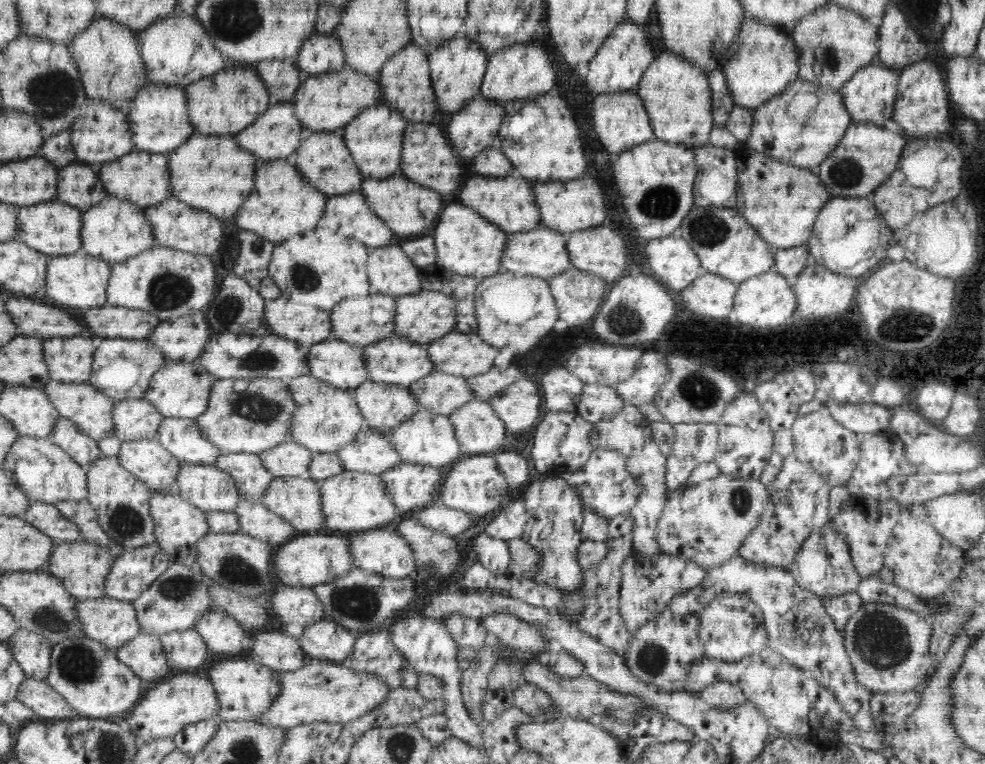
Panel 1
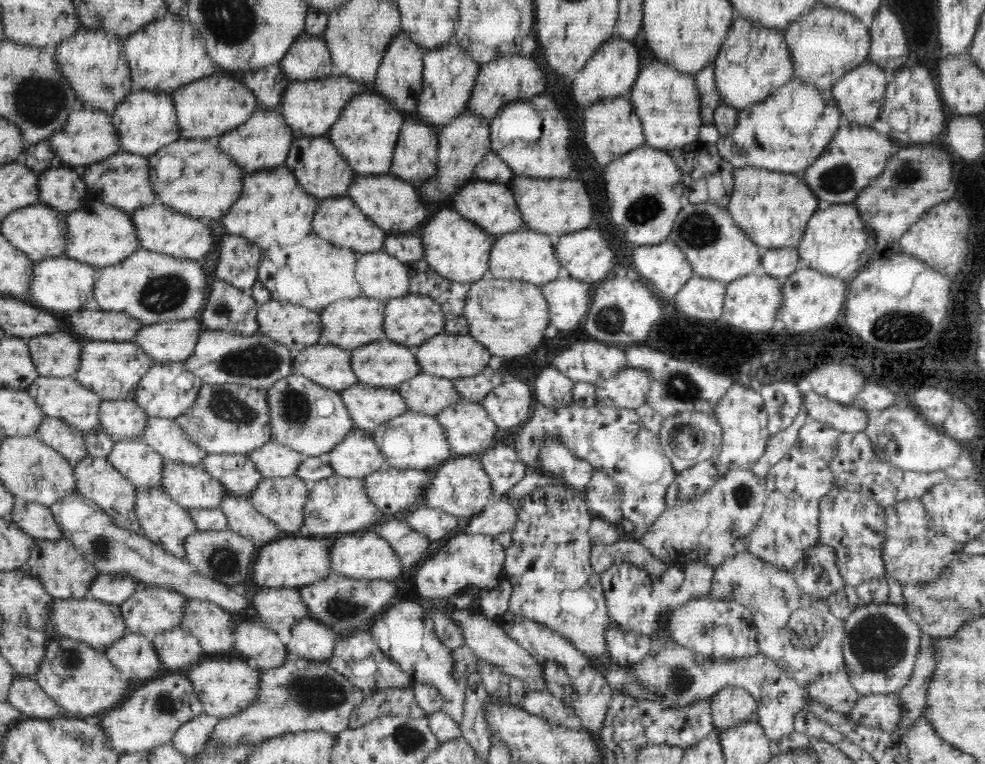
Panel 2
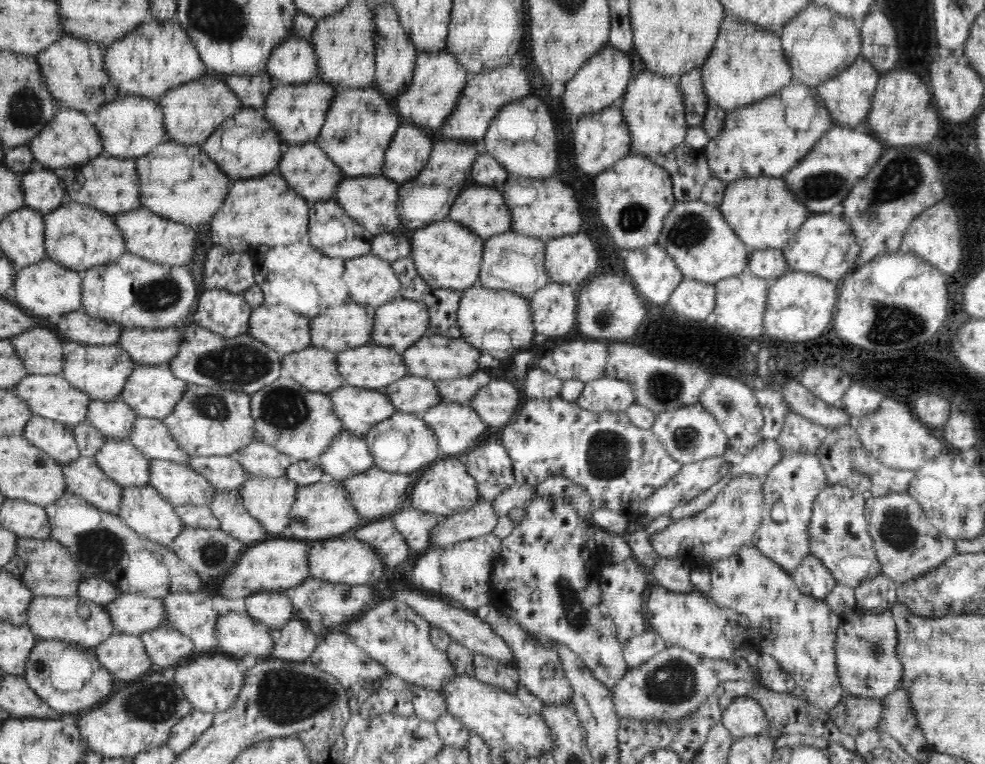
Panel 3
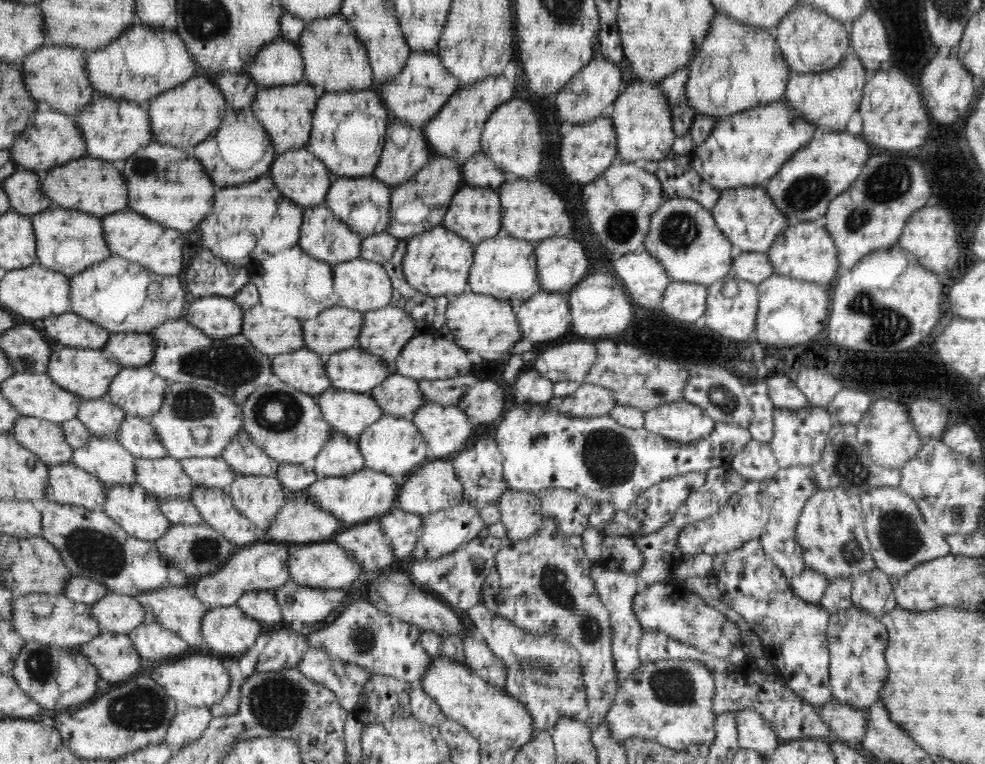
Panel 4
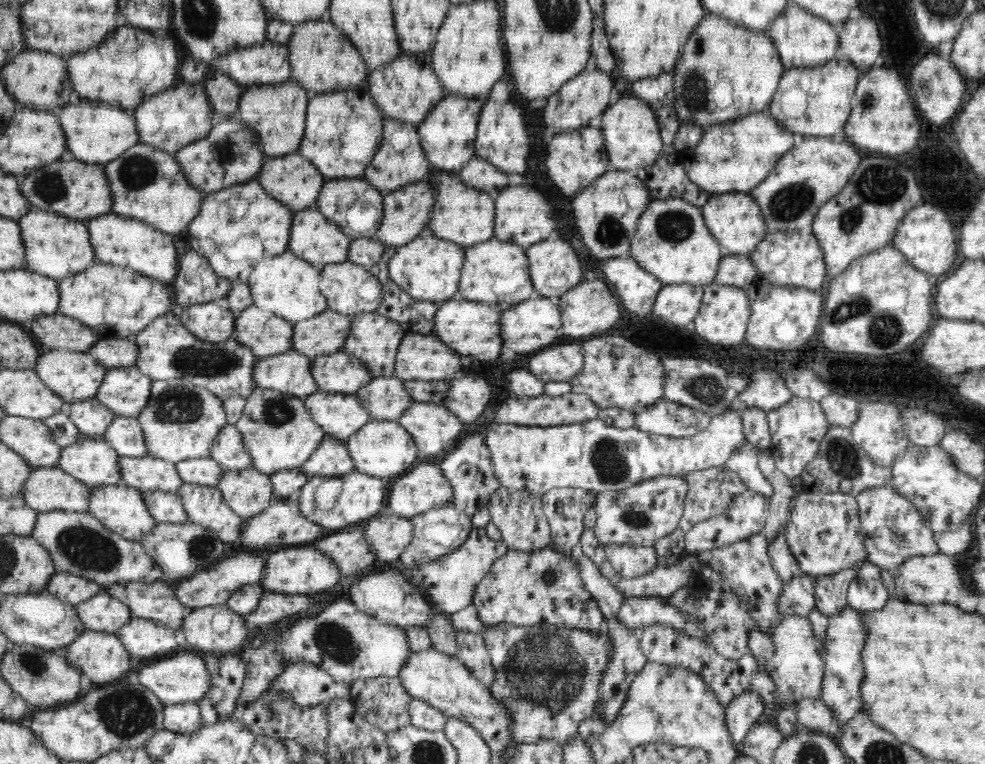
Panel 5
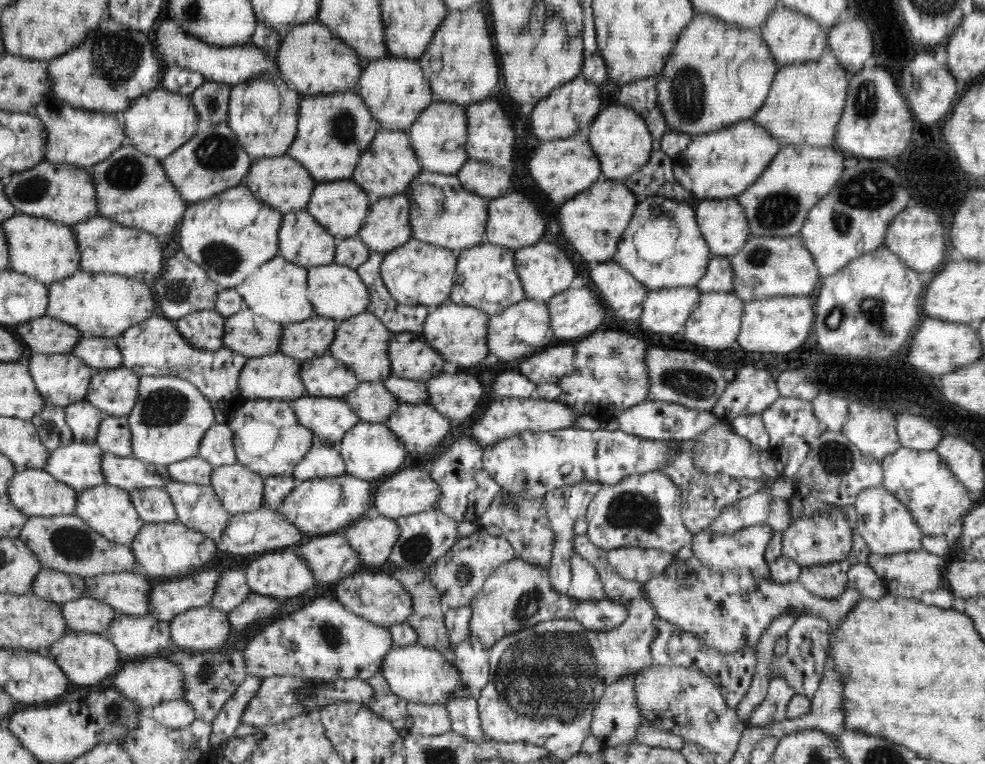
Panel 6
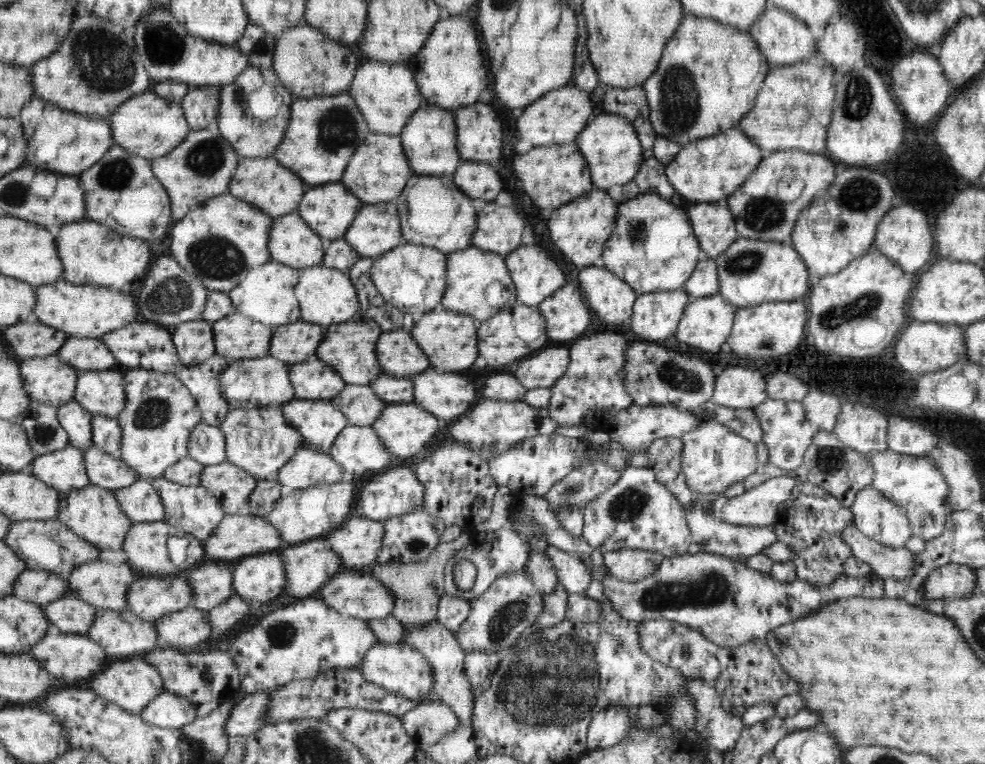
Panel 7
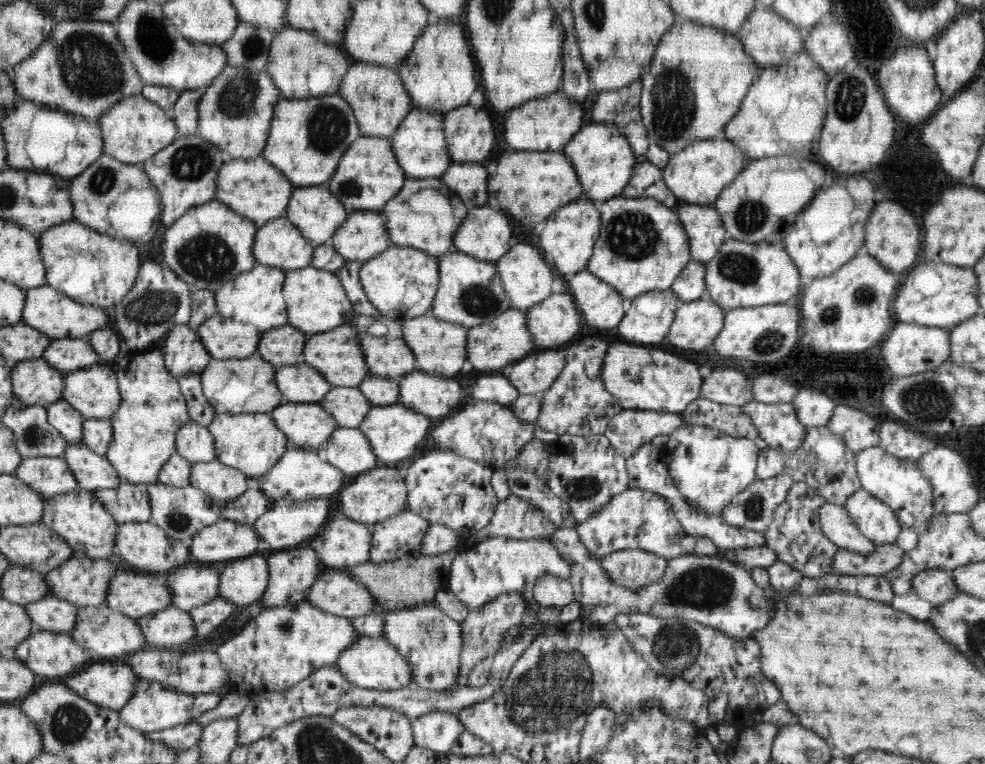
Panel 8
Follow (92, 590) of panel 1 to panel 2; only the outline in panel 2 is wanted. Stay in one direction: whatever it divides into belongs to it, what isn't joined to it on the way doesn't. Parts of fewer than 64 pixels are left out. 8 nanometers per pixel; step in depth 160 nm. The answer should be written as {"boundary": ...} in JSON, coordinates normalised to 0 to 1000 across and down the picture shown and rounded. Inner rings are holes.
{"boundary":[[[65,704],[55,708],[36,705],[29,736],[21,745],[35,754],[51,780],[57,784],[83,785],[91,780],[90,774],[101,753],[97,741],[87,734],[86,726]]]}

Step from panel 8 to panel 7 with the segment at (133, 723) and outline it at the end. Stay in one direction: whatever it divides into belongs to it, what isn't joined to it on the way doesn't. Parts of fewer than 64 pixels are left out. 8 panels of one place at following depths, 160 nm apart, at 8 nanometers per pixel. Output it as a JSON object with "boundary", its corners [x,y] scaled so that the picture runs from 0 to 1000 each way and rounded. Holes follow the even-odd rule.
{"boundary":[[[164,904],[142,932],[142,938],[156,950],[183,954],[198,940],[198,928],[189,914],[179,907]]]}

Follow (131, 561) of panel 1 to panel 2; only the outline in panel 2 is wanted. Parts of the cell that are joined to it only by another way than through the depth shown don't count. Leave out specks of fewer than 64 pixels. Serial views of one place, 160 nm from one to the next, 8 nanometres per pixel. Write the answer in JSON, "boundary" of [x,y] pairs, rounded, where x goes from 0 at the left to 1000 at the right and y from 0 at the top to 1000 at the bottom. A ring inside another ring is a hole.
{"boundary":[[[101,750],[92,768],[91,783],[115,792],[123,792],[141,772],[135,754]]]}

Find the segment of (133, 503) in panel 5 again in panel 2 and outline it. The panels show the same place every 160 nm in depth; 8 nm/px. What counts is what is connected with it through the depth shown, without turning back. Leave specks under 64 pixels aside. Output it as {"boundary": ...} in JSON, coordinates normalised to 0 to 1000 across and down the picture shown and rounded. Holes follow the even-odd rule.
{"boundary":[[[138,637],[136,670],[145,698],[156,713],[181,732],[188,732],[188,708],[190,703],[201,696],[197,679],[191,666],[183,662],[161,637]]]}

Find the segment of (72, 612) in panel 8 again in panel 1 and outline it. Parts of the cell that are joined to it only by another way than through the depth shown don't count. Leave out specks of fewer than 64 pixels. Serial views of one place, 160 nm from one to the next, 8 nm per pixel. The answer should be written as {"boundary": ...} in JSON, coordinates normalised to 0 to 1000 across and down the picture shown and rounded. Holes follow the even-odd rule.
{"boundary":[[[174,737],[171,745],[135,788],[142,825],[148,829],[164,831],[173,825],[197,823],[203,806],[216,795],[212,775],[214,759],[204,746],[192,745],[191,738]]]}

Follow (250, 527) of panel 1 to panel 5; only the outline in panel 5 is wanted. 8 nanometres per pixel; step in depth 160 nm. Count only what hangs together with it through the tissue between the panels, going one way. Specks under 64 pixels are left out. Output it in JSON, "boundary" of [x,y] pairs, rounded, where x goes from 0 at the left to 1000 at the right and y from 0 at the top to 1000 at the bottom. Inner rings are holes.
{"boundary":[[[187,632],[180,644],[194,685],[217,696],[230,713],[244,709],[248,681],[229,660],[221,636]]]}

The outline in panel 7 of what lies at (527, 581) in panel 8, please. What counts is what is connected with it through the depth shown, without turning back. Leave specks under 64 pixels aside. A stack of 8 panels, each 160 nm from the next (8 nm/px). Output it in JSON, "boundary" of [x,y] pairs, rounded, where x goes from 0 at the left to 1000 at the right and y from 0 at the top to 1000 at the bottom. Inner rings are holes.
{"boundary":[[[512,688],[504,696],[487,696],[485,694],[479,695],[479,702],[473,712],[473,717],[465,720],[464,725],[454,737],[452,743],[451,760],[453,763],[452,777],[473,785],[475,788],[483,785],[485,780],[491,777],[493,772],[496,772],[497,767],[502,764],[502,759],[506,759],[511,751],[518,751],[525,746],[533,746],[536,741],[536,733],[540,732],[540,724],[538,724],[538,713],[532,709],[530,704],[519,691]],[[559,713],[555,719],[554,729],[564,743],[568,763],[574,767],[577,777],[595,780],[602,760],[602,753],[588,729]],[[467,733],[477,733],[480,738],[483,738],[483,764],[479,774],[467,774],[467,771],[458,766],[461,759],[460,742],[463,741],[463,736]]]}

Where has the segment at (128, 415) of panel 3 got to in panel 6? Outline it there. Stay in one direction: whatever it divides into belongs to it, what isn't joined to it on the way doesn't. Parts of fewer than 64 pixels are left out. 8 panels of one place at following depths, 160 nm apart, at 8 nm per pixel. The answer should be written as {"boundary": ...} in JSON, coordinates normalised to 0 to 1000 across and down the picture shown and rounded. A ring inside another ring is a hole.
{"boundary":[[[89,524],[65,533],[65,542],[67,552],[74,565],[75,576],[84,579],[95,579],[102,560],[102,552],[107,545]]]}

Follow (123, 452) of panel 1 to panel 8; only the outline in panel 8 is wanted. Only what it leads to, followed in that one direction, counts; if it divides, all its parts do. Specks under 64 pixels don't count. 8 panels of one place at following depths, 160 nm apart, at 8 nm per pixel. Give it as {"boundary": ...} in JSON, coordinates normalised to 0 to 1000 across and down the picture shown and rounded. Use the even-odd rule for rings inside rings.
{"boundary":[[[65,598],[23,599],[14,618],[26,635],[41,645],[46,654],[79,639],[79,630]]]}

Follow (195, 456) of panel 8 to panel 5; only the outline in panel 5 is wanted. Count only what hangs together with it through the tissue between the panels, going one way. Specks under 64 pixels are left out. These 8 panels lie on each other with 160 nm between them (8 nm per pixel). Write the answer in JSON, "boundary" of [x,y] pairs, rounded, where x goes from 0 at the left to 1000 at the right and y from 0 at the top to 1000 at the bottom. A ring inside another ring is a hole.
{"boundary":[[[229,556],[221,568],[213,586],[213,597],[227,615],[248,615],[256,611],[256,598],[248,584],[246,569],[240,556]]]}

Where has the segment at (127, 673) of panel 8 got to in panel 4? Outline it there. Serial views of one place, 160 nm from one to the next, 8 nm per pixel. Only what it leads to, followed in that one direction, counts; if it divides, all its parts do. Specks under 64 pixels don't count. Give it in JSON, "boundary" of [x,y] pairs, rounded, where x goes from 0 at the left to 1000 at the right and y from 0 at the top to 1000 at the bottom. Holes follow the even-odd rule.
{"boundary":[[[191,859],[185,864],[179,864],[177,869],[149,870],[148,881],[169,902],[169,907],[175,911],[184,924],[209,925],[223,919],[227,908],[234,901],[234,882],[223,861],[209,859]]]}

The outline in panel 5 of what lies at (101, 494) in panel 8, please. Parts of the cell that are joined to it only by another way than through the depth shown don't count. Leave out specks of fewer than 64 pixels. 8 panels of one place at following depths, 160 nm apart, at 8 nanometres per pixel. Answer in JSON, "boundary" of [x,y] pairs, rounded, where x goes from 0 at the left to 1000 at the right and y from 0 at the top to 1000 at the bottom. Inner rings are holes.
{"boundary":[[[150,643],[143,648],[159,685],[188,686],[193,682],[181,644]]]}

